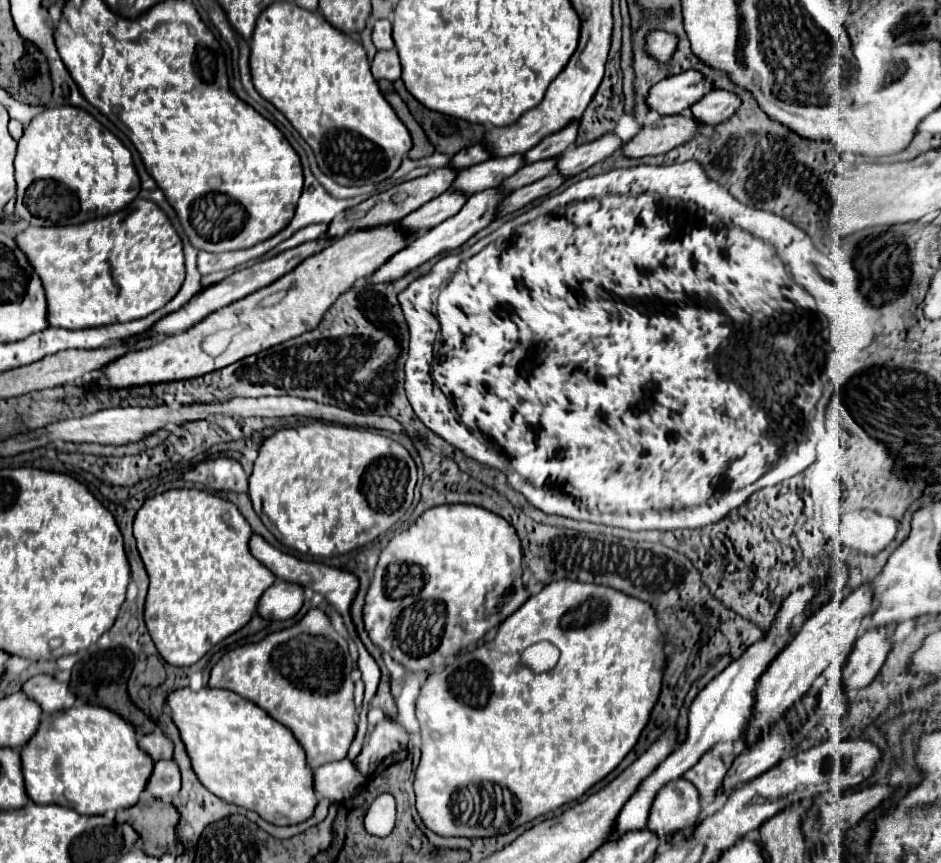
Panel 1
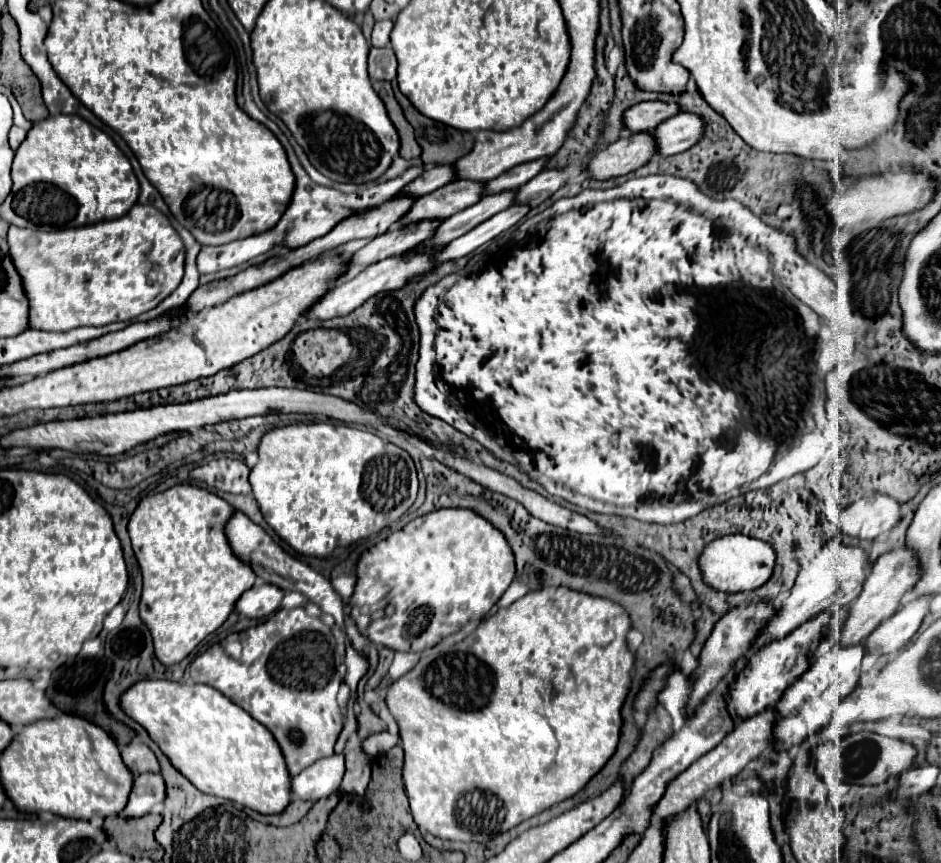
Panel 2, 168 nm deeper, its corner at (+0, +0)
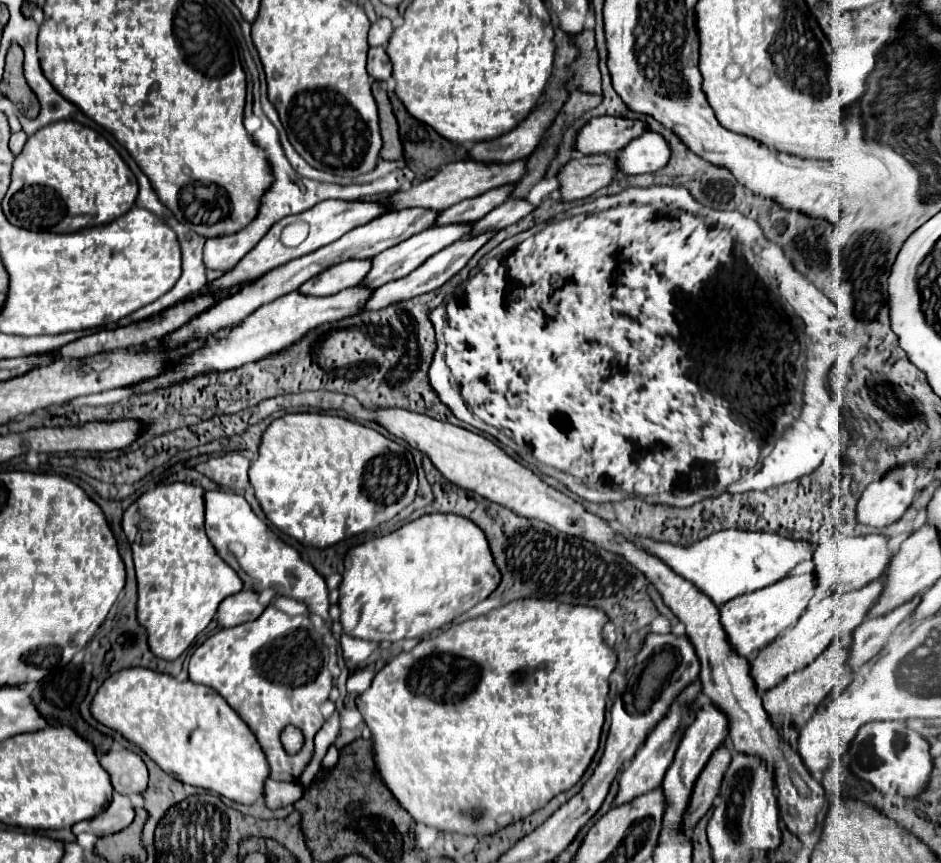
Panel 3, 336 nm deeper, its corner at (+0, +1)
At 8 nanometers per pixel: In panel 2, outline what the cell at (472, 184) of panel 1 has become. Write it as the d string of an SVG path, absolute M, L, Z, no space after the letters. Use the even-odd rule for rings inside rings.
M456 180L448 182L440 190L426 194L414 202L414 206L404 214L396 226L410 226L424 220L446 220L456 212L466 210L474 202L478 202L484 184L470 182L470 180Z

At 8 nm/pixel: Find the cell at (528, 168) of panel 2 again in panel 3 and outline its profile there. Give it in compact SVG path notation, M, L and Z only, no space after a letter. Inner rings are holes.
M510 183L510 185L502 185L498 189L490 189L490 193L482 193L478 197L464 199L458 205L452 205L446 211L442 211L438 221L436 221L436 225L478 221L480 217L490 213L490 209L496 209L498 205L502 205L512 195L514 187L516 187L516 183Z

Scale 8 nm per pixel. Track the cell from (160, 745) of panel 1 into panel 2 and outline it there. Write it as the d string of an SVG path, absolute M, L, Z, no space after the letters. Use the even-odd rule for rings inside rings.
M132 740L128 746L124 746L120 754L122 754L122 762L126 762L126 766L134 778L140 774L146 774L146 772L152 772L152 774L160 772L154 752L138 740Z

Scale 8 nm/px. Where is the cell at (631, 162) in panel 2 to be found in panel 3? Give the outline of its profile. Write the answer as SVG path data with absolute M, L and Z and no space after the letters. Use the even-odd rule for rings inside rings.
M582 155L574 157L558 173L560 193L564 201L590 197L598 189L610 185L618 173L616 155Z

